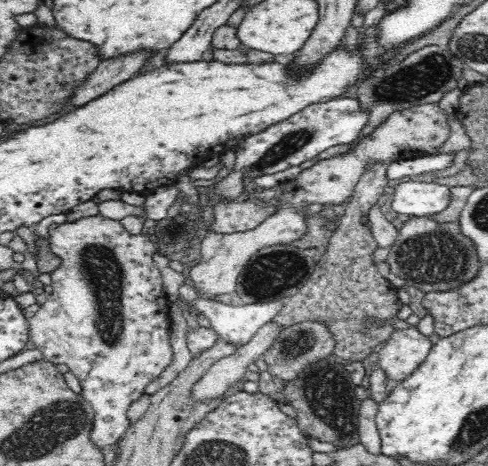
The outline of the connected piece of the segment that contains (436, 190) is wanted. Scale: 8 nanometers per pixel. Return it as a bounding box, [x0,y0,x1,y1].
[391,181,450,217]

